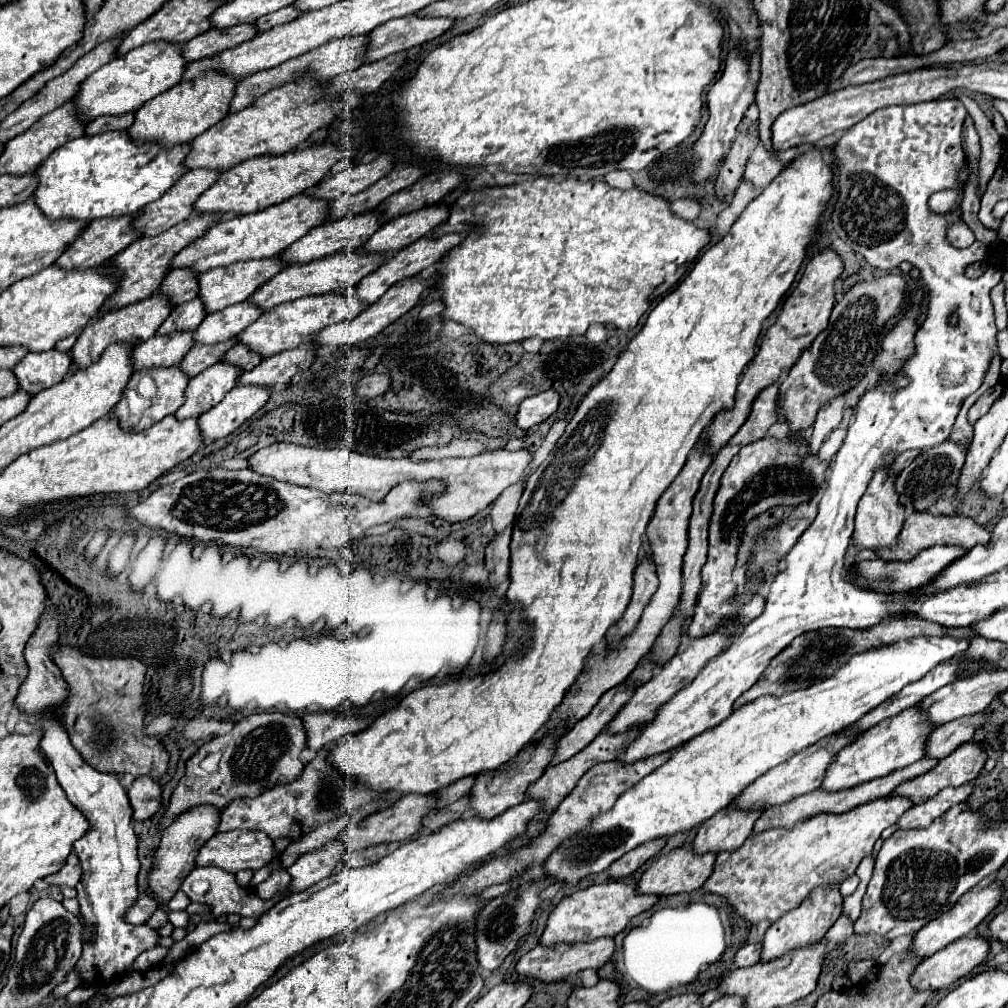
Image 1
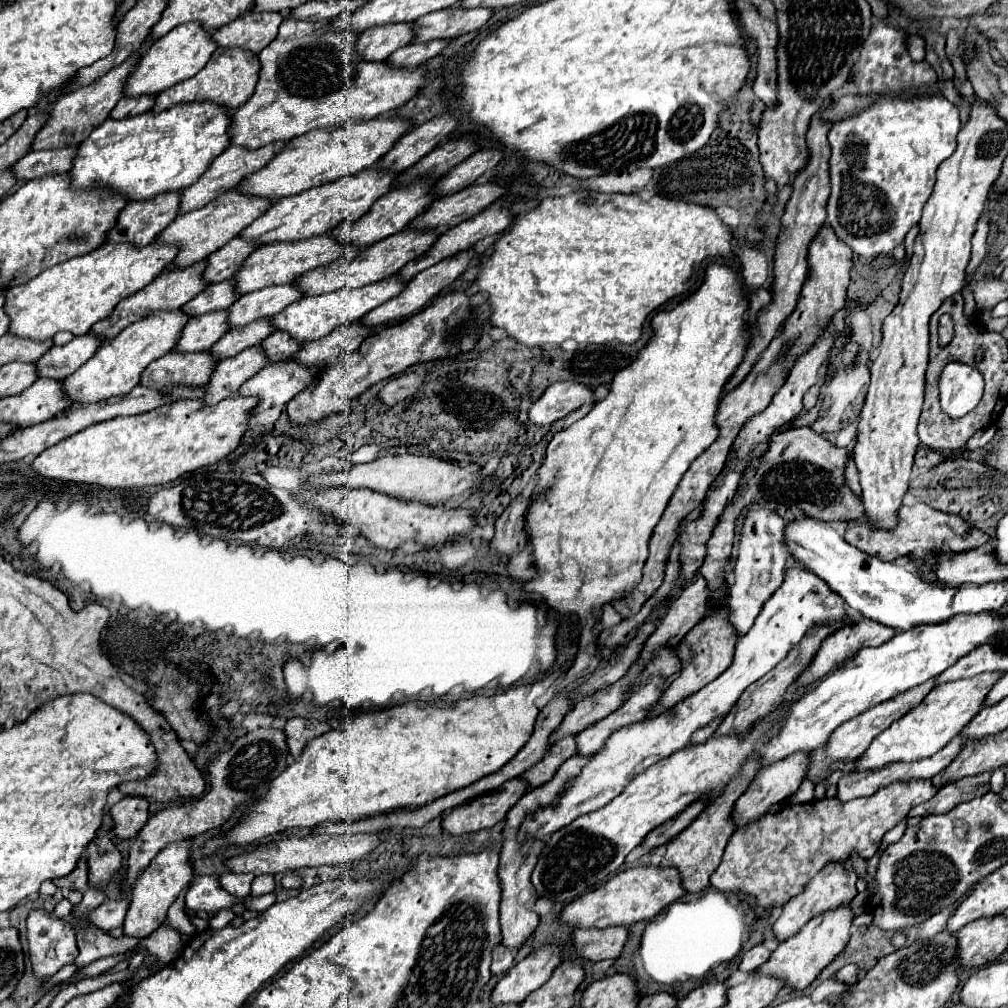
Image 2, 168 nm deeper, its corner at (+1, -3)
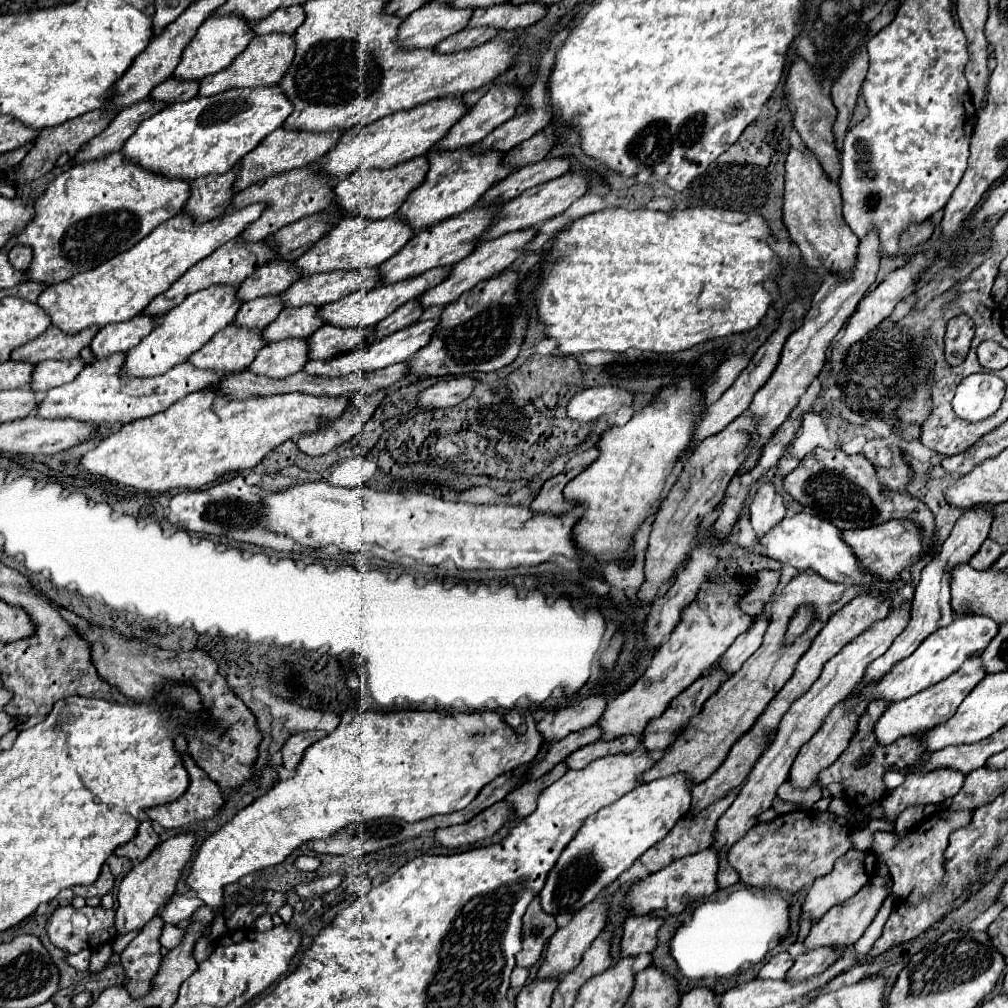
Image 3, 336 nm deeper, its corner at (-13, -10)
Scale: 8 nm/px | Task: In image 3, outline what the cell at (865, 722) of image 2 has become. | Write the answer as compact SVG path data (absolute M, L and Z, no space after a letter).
M969 658L967 662L963 662L963 666L955 674L951 674L951 678L945 678L943 682L929 686L927 690L921 690L919 694L915 694L915 698L907 698L903 702L897 702L895 706L889 706L883 712L883 716L875 722L875 728L873 728L875 740L881 746L889 746L891 742L895 742L901 736L919 734L923 730L929 730L929 728L949 720L955 714L957 706L963 702L963 698L981 682L983 676L985 676L985 672L983 672L981 658Z

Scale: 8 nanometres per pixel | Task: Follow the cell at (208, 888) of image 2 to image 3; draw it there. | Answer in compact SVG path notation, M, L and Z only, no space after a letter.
M175 896L173 902L163 910L163 920L165 922L183 922L189 920L195 910L199 910L203 906L203 902L199 902L199 898L189 898L189 896Z

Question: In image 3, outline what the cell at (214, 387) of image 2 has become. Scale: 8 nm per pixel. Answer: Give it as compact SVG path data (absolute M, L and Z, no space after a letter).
M281 340L267 344L259 350L255 360L249 364L249 370L267 378L287 378L299 372L307 362L307 344L305 340Z

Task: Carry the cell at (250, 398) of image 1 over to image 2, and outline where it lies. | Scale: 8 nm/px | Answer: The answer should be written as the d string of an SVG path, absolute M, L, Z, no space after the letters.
M295 359L269 363L239 389L239 395L259 397L259 405L253 413L269 409L273 405L287 405L295 395L309 387L317 371L319 367L305 367Z

